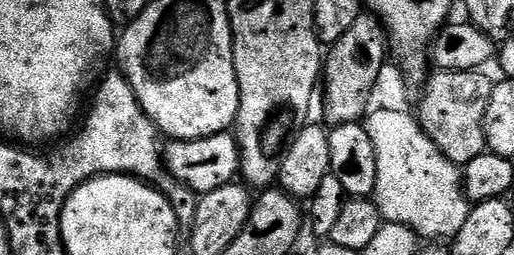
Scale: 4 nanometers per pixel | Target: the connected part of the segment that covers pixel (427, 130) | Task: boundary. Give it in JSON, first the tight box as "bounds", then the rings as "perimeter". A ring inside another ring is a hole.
{"bounds":[416,70,495,165],"perimeter":[[[435,70],[424,84],[426,92],[422,104],[416,110],[416,118],[422,131],[439,147],[448,161],[464,165],[472,157],[480,157],[486,150],[484,137],[484,113],[488,109],[488,97],[492,97],[495,80],[486,76],[485,70],[439,71]]]}

